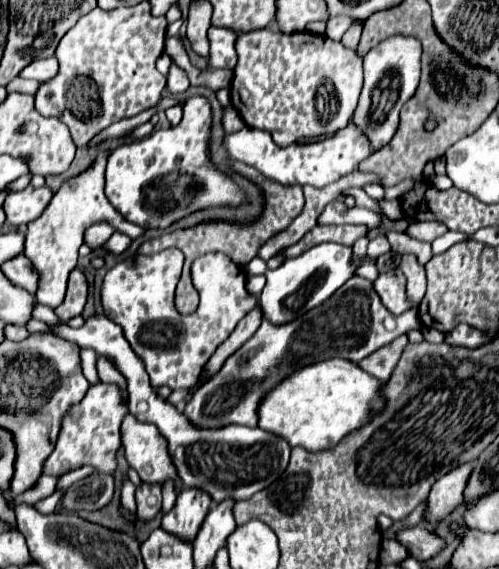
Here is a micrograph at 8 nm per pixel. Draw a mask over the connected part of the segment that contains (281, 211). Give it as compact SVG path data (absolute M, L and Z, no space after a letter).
M230 161L230 165L244 177L248 177L252 183L256 183L260 189L262 189L262 195L264 195L264 209L260 213L258 219L250 221L250 223L230 223L230 221L202 221L198 225L192 225L188 229L180 229L180 231L174 231L174 233L164 233L160 237L154 237L154 239L148 239L144 241L140 247L138 247L138 253L140 255L152 255L152 253L160 253L168 247L178 247L184 251L184 271L182 271L182 277L180 277L180 283L176 287L176 307L182 311L182 313L190 313L190 311L196 311L198 307L198 291L196 287L192 285L192 263L194 259L198 259L200 255L204 253L210 253L210 251L222 251L226 253L236 265L244 267L250 259L256 257L258 253L258 247L268 239L272 237L274 233L286 229L294 219L296 215L300 215L300 211L304 209L304 195L302 195L302 187L300 185L292 185L292 187L282 187L270 179L266 179L264 175L258 175L256 171L250 171L246 169L244 165L240 163L234 163Z

